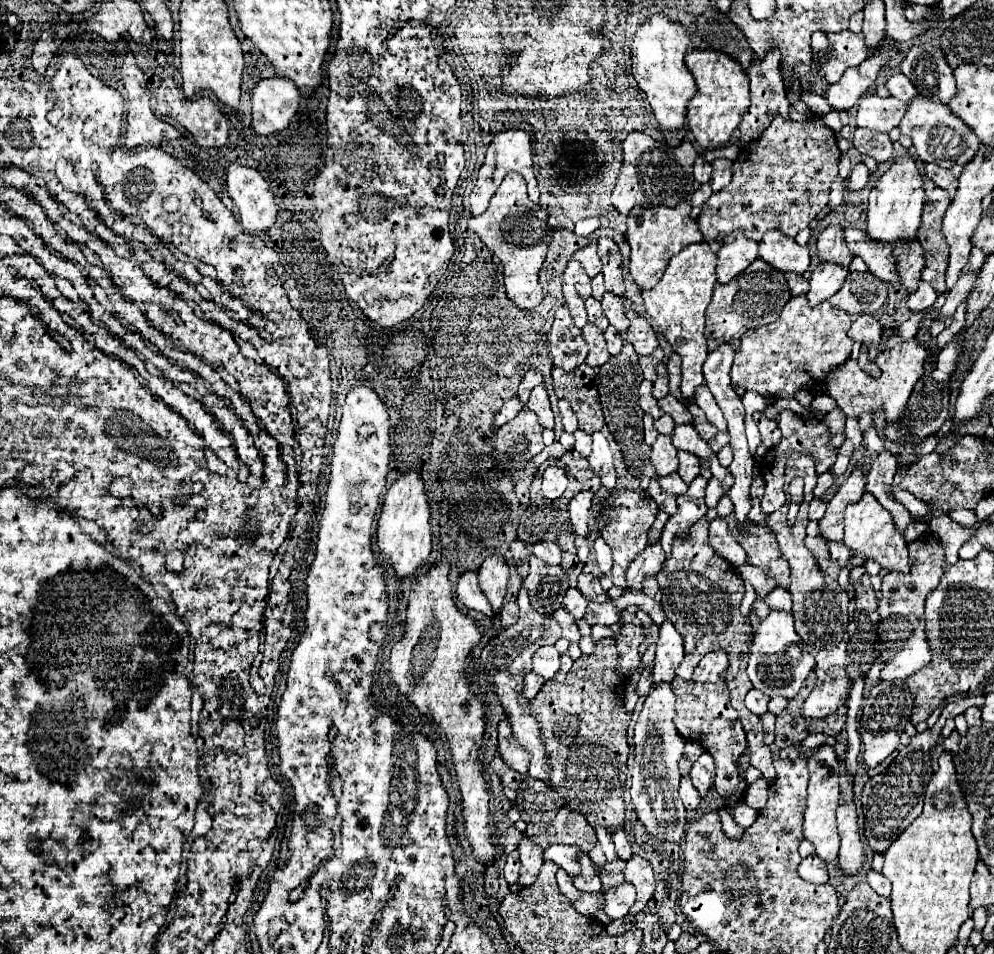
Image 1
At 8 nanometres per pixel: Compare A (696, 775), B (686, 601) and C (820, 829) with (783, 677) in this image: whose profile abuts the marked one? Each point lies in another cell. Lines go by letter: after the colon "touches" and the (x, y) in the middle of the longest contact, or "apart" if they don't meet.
A: apart
B: touches (748, 660)
C: apart

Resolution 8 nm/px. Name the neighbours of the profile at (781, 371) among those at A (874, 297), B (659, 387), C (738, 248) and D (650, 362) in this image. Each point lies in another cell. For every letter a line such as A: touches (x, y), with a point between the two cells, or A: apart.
A: touches (840, 309)
B: apart
C: apart
D: apart

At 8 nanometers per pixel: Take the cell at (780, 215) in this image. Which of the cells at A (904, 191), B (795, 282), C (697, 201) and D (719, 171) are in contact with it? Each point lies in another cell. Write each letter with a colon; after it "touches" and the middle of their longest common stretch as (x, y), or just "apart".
A: apart
B: apart
C: touches (703, 205)
D: touches (729, 181)

